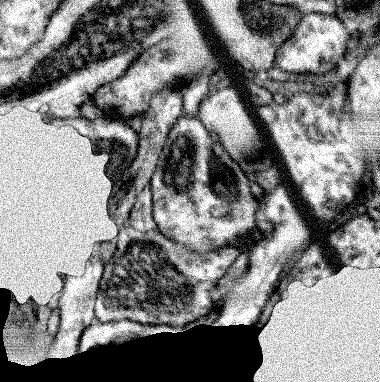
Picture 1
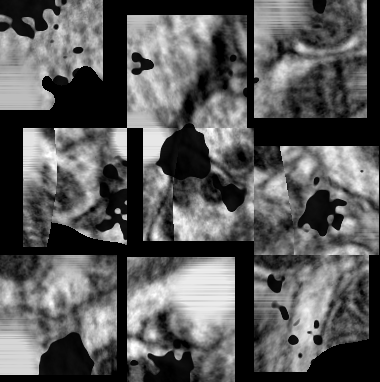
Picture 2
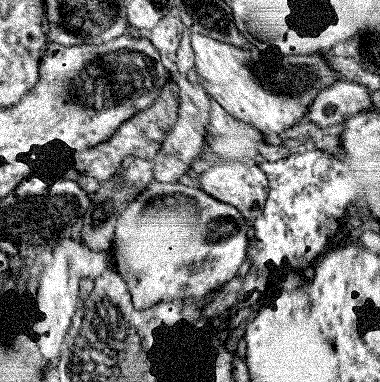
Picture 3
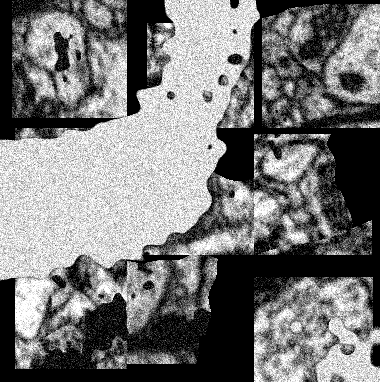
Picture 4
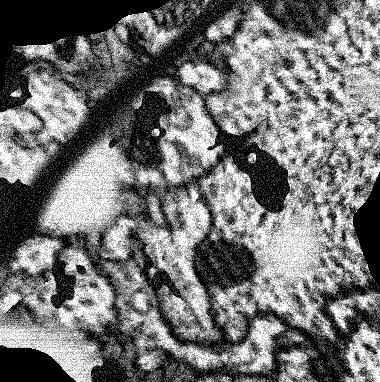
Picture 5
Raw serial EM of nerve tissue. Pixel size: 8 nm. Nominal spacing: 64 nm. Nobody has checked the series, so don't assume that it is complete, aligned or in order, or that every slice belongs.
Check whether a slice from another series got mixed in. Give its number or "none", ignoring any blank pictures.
5

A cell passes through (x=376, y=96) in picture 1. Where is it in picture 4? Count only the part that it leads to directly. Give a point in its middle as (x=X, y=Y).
(x=286, y=163)

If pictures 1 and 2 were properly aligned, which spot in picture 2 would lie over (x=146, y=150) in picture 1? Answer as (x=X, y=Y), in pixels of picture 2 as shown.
(x=217, y=375)

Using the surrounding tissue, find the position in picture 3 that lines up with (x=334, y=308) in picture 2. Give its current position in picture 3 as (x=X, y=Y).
(x=73, y=327)

